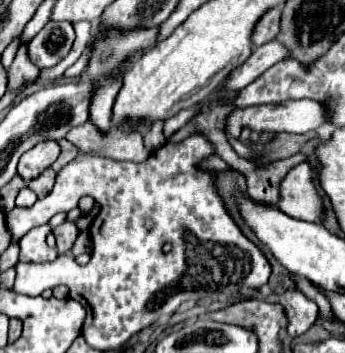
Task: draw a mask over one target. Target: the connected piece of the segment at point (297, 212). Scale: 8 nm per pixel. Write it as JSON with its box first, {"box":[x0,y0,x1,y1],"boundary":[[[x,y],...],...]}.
{"box":[279,162,321,222],"boundary":[[[307,162],[297,164],[281,182],[279,208],[293,218],[317,222],[321,220],[321,198],[311,182],[311,166]]]}

